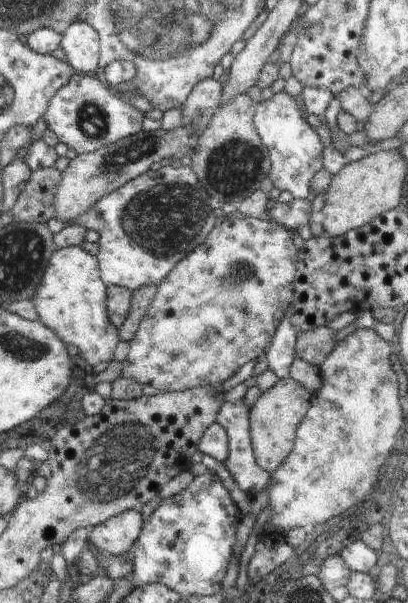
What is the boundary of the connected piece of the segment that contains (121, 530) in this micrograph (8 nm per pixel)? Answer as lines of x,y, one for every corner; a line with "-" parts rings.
130,509
92,527
89,540
98,548
112,555
131,550
146,520
141,512

